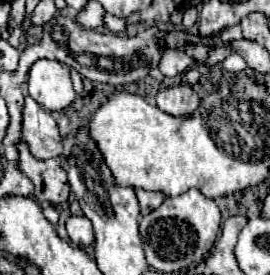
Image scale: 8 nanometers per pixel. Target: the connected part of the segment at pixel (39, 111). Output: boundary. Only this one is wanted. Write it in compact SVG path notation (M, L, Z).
M26 95L22 109L22 139L30 145L32 155L38 159L52 159L64 153L54 117L30 95Z

